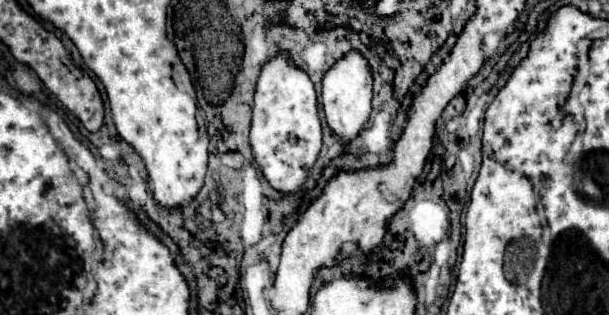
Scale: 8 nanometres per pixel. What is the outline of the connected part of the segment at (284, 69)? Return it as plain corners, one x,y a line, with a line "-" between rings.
277,55
261,69
255,91
249,143
253,149
253,159
263,177
283,195
295,195
317,161
321,151
321,121
315,87
309,75
291,65
289,57
285,55

